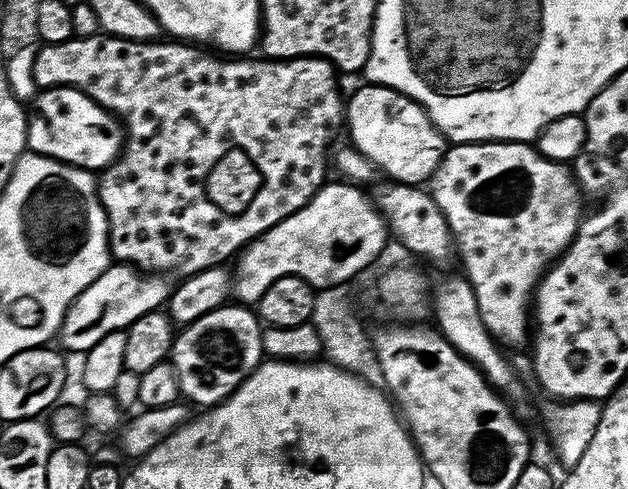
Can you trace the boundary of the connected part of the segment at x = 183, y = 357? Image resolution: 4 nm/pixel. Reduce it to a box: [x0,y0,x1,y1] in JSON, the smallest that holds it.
[170,303,265,406]

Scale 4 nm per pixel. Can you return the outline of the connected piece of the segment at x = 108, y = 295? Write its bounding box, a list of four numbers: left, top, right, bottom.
[62,262,170,354]

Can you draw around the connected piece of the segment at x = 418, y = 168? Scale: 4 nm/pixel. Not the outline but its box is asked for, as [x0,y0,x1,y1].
[346,83,446,184]

